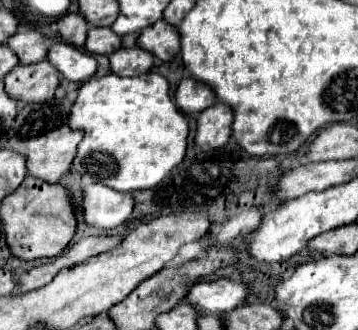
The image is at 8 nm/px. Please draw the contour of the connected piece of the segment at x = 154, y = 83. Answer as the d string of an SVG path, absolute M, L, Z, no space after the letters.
M109 73L103 77L91 77L79 87L77 99L71 107L69 127L85 131L71 169L83 177L91 175L95 181L99 179L99 183L121 193L155 187L175 165L183 161L189 135L185 115L169 97L167 79L157 73L143 73L137 77L117 77Z

